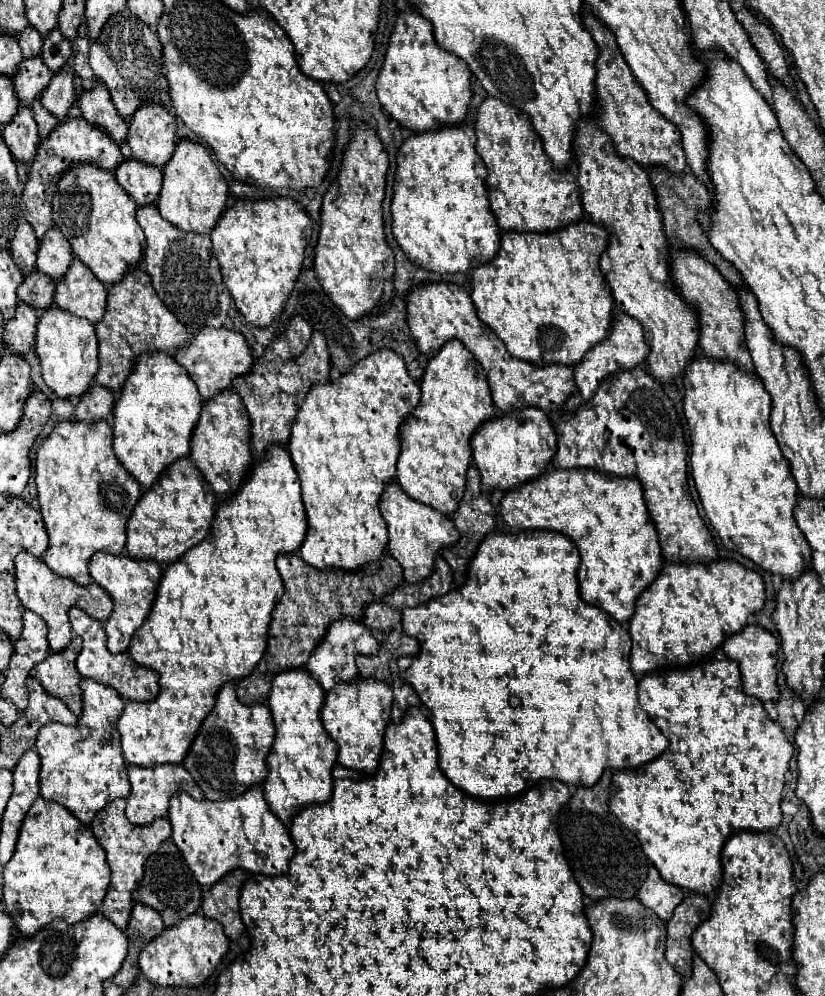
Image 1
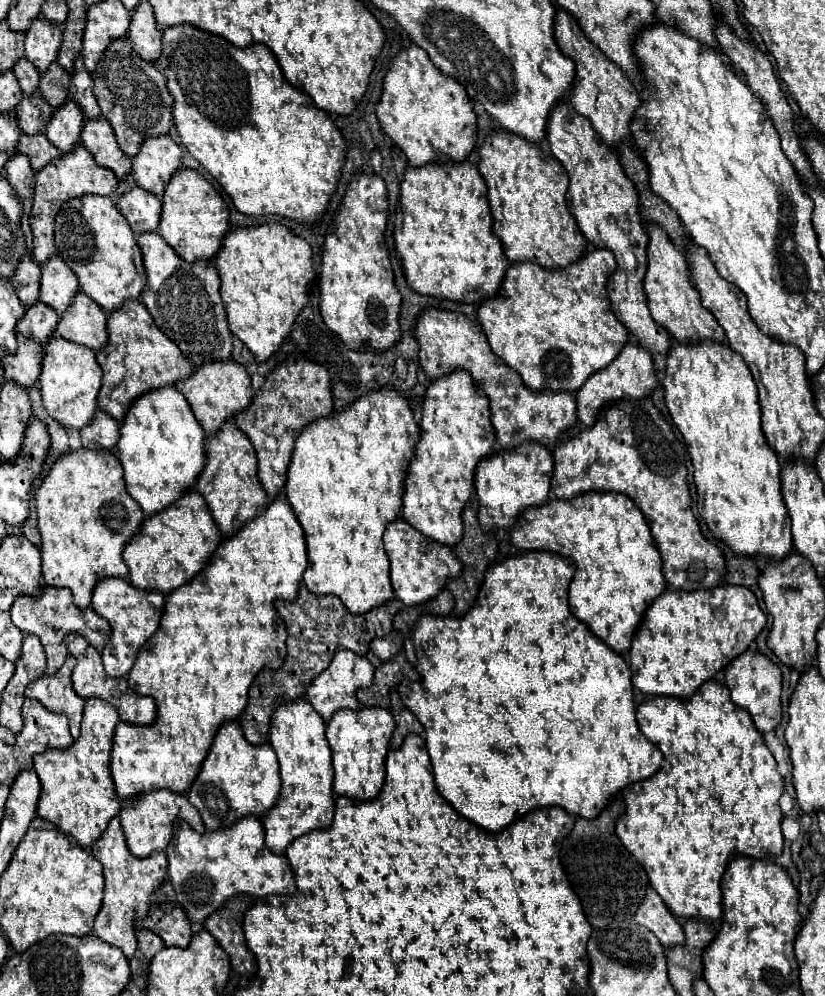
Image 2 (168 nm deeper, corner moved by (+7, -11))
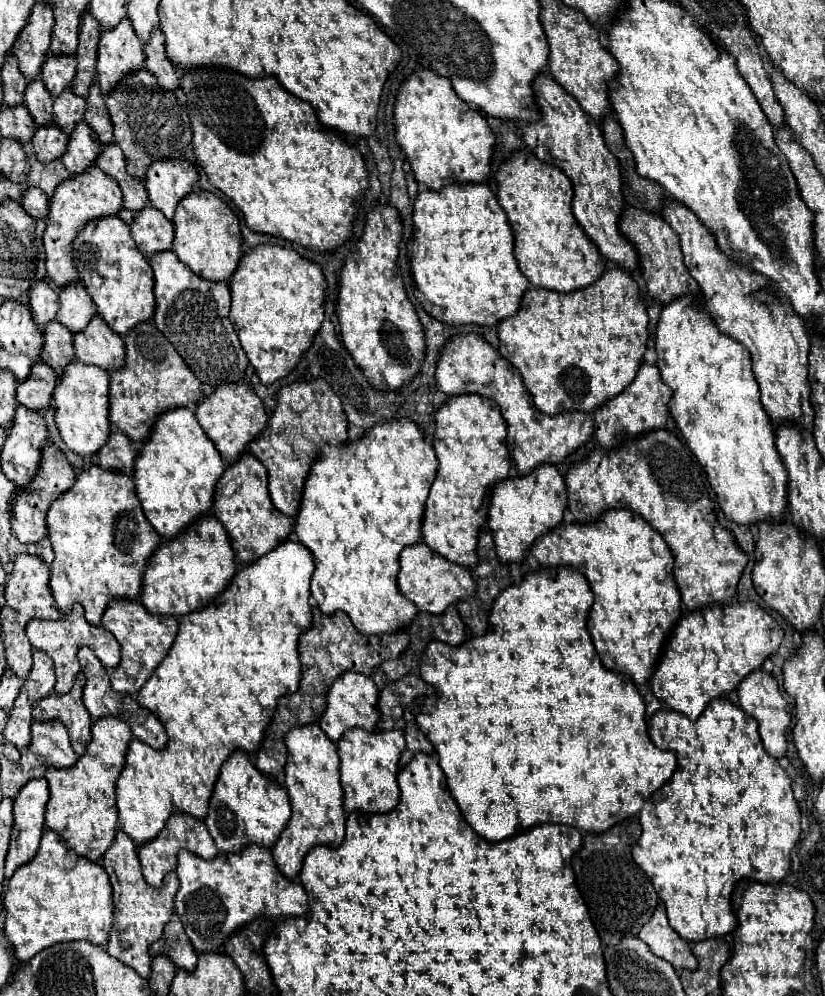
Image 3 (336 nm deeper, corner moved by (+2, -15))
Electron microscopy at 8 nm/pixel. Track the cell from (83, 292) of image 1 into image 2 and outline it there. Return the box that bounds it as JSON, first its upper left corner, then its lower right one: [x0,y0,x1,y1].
[55,292,107,352]

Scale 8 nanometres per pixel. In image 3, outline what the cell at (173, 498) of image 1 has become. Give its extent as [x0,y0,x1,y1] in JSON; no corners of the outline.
[140,516,236,616]

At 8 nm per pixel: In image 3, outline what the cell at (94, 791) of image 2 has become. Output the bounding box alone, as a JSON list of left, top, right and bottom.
[46,716,132,862]

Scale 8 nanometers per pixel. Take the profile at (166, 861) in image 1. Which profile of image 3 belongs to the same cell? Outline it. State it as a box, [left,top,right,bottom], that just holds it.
[150,914,196,972]

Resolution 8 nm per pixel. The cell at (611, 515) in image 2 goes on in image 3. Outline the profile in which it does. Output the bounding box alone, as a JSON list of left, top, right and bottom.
[530,510,682,686]

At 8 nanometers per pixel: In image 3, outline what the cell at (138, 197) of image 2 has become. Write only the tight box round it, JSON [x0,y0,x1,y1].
[130,206,174,258]

